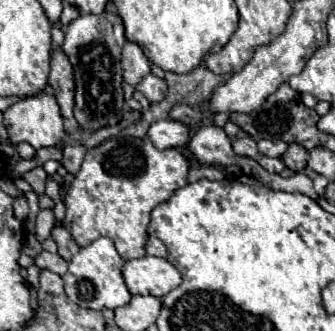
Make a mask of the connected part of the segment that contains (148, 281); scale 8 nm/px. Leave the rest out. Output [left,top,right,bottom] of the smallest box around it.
[124,255,182,297]

